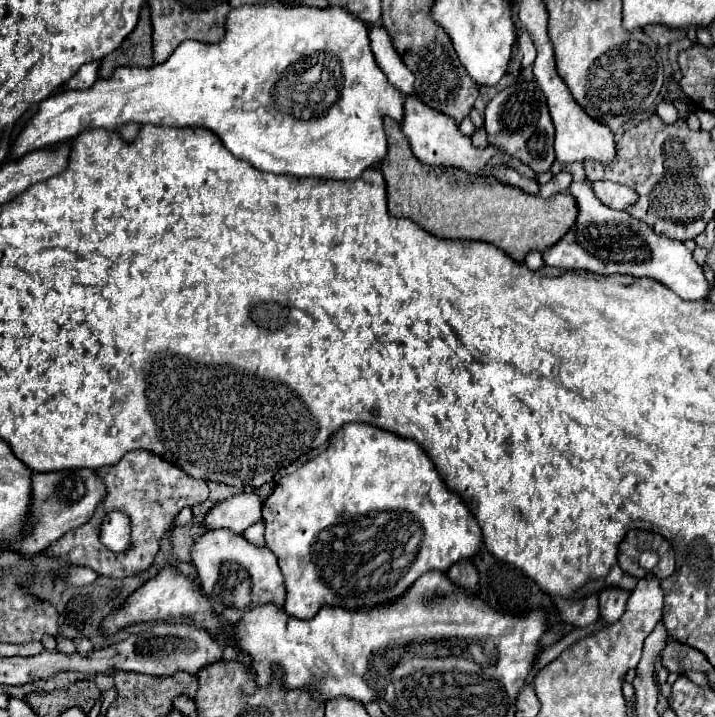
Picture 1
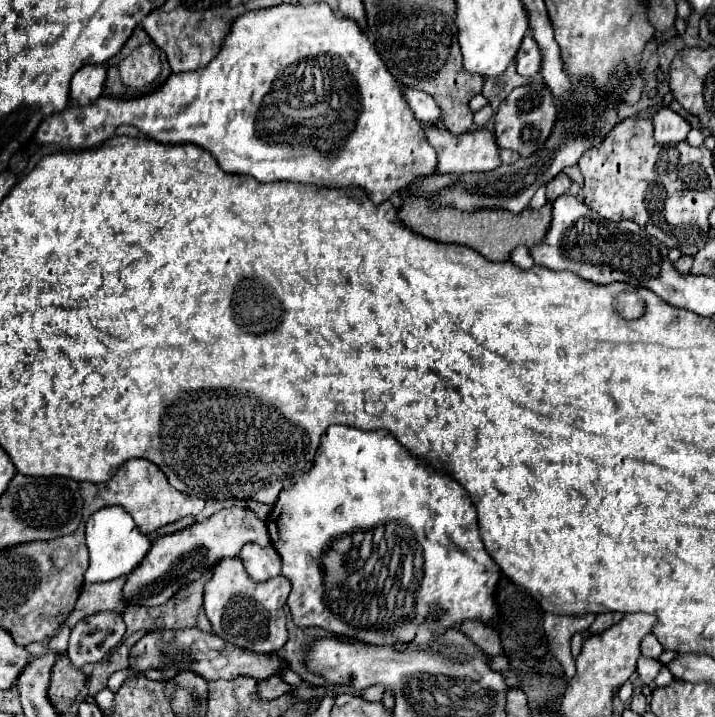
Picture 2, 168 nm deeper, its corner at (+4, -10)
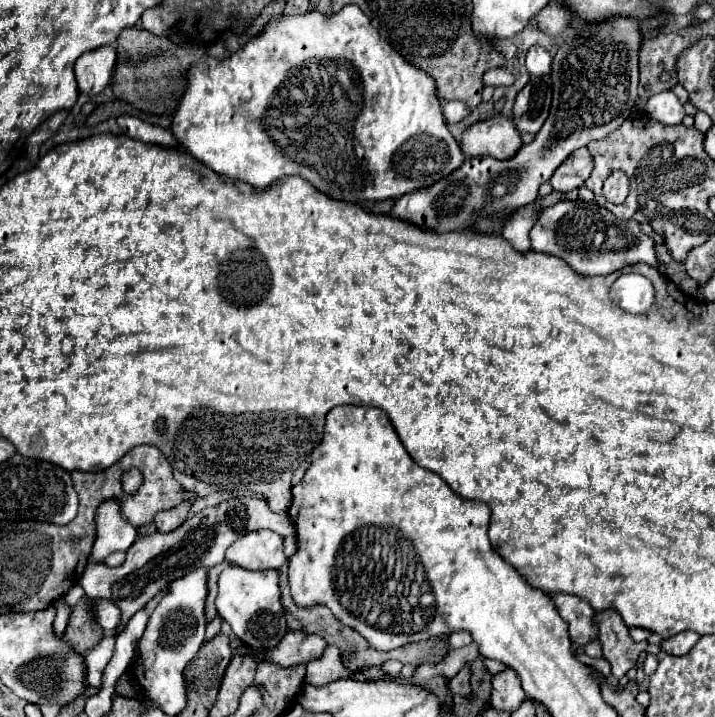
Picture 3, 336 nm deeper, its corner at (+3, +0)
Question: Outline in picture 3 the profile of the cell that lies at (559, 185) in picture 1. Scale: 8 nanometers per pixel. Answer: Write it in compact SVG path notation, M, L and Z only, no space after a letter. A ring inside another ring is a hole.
M588 148L576 150L564 164L556 168L556 174L552 174L550 184L554 190L560 192L570 192L574 188L580 188L586 178L592 174L592 154L588 154Z

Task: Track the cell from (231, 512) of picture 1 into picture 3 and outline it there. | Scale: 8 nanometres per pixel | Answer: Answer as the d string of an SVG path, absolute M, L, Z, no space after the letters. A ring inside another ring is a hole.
M240 498L240 500L228 500L218 506L200 510L198 514L188 518L180 528L168 534L156 532L150 536L140 536L126 552L126 562L118 568L110 568L110 600L116 602L116 606L121 610L116 635L122 634L130 618L170 582L202 566L220 564L224 560L226 548L236 538L242 538L246 532L262 530L262 528L274 530L284 538L296 534L296 526L292 526L292 520L288 518L288 514L272 512L264 498Z

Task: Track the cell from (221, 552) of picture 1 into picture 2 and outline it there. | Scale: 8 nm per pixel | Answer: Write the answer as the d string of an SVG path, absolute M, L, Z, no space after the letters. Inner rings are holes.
M227 558L219 560L219 564L211 568L211 578L207 580L203 592L203 610L219 638L251 652L271 654L287 642L285 602L289 592L291 584L285 576L275 576L275 580L259 584L247 576L239 558Z

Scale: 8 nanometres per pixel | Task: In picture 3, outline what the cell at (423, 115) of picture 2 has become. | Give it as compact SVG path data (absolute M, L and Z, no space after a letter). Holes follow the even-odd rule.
M440 100L440 106L446 122L460 122L472 114L472 110L468 110L468 106L464 106L464 102L458 102L458 100L452 100L452 102Z

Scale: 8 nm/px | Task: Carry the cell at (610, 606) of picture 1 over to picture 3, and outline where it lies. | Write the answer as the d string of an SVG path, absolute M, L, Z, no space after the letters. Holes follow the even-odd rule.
M606 610L606 612L596 614L596 624L600 628L598 640L602 644L604 658L612 666L612 676L622 678L630 668L636 666L638 656L644 652L648 644L646 642L636 644L630 638L628 628L624 626L616 610Z

